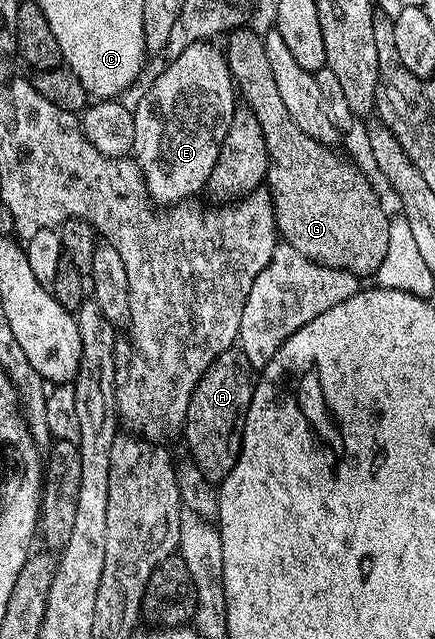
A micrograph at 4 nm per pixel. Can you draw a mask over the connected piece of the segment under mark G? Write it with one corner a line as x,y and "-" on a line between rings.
238,29
224,44
226,62
230,68
230,76
234,78
245,104
260,119
260,131
264,131
264,143
268,147
268,172
265,180
268,192
274,198
274,218
283,242
300,251
300,254
317,264
332,268
342,268
352,272
359,279
373,278
380,263
388,252
389,225
391,218
386,217
386,209
378,198
370,181
350,161
345,161
337,152
337,148
316,143
312,135
304,135
296,123
292,123
292,115
288,115
284,103
280,99
280,91
276,91
276,79
272,79
272,67
268,67
268,55
264,55
264,43
259,34
250,29

